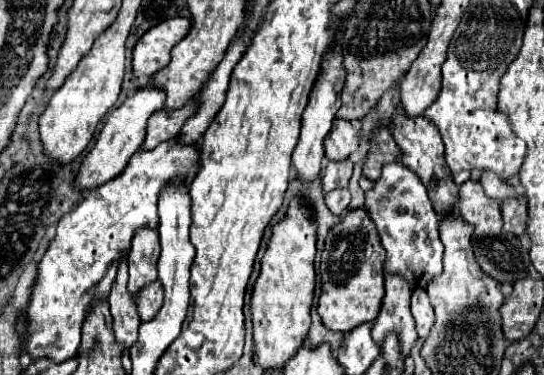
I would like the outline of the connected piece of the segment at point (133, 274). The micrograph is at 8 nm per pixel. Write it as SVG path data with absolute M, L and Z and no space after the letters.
M140 227L132 237L132 247L128 253L130 267L128 291L132 297L138 297L138 291L156 279L158 255L160 255L158 229Z

